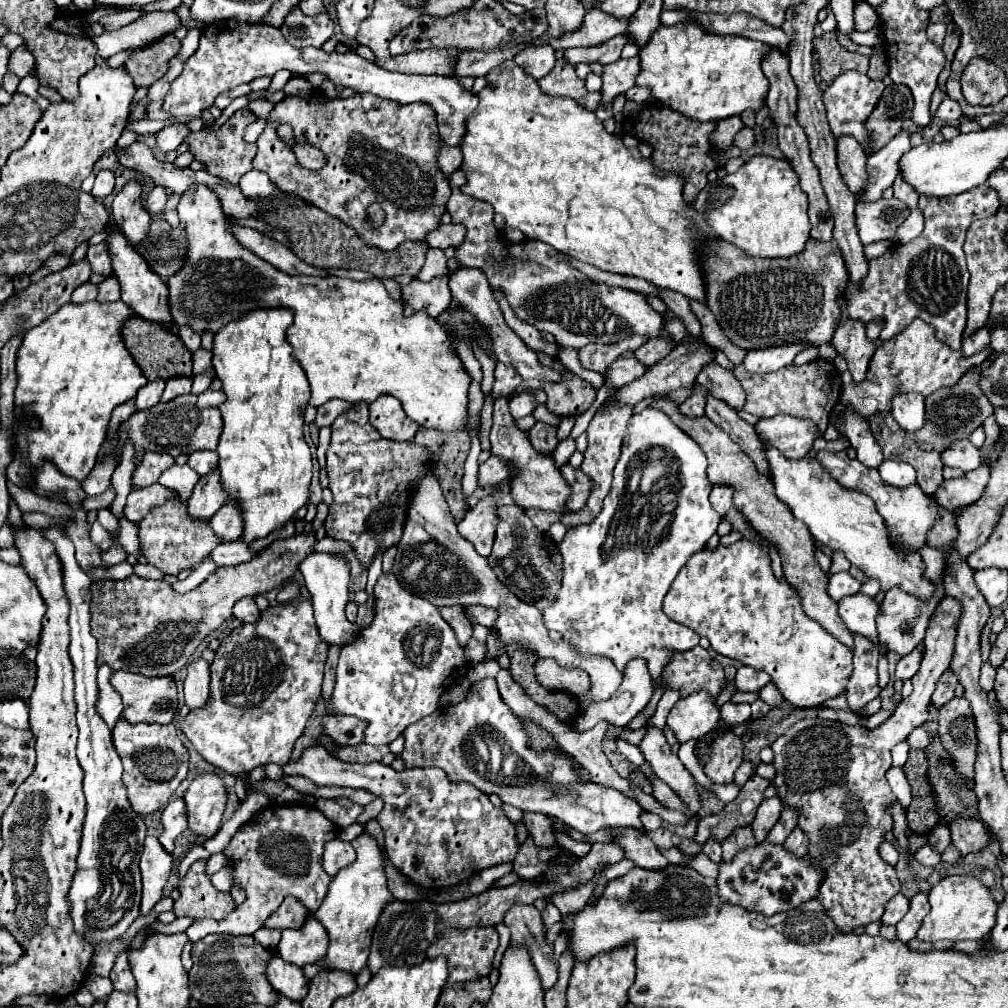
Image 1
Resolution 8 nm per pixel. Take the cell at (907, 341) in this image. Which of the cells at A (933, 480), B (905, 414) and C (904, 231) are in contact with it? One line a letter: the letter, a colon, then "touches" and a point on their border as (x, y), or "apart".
A: touches (948, 386)
B: touches (902, 392)
C: apart

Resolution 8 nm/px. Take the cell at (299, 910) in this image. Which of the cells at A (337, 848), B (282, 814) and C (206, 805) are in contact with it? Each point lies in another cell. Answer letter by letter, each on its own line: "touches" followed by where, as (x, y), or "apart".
A: apart
B: touches (281, 903)
C: apart

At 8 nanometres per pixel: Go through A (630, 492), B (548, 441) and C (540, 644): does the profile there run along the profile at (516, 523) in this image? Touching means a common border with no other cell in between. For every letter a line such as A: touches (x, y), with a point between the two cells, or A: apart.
A: touches (560, 578)
B: apart
C: touches (510, 589)

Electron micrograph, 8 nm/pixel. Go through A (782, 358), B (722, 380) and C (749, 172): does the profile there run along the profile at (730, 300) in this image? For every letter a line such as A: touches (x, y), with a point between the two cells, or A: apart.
A: touches (782, 345)
B: apart
C: touches (760, 256)

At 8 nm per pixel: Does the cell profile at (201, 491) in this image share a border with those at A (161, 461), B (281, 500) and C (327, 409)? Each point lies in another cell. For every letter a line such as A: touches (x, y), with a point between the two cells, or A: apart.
A: apart
B: touches (221, 483)
C: apart

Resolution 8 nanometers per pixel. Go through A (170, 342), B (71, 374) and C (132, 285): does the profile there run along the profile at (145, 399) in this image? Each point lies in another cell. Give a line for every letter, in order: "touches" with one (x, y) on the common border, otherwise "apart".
A: touches (157, 378)
B: touches (140, 388)
C: apart

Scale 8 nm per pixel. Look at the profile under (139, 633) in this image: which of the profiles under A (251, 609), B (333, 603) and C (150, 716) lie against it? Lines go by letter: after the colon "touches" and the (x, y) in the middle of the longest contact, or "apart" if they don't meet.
A: touches (238, 600)
B: touches (302, 559)
C: touches (142, 674)

